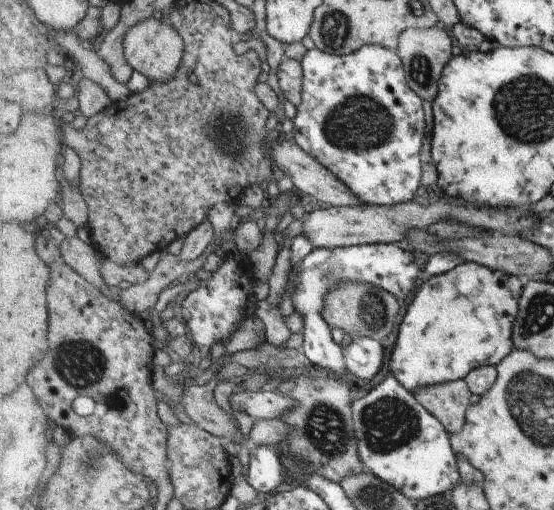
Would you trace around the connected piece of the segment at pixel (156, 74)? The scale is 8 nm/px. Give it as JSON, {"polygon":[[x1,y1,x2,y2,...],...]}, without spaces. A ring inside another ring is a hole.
{"polygon":[[150,16,127,31,124,47,132,69,147,75,153,84,169,80,179,70,183,62,185,41,183,35,172,24]]}

